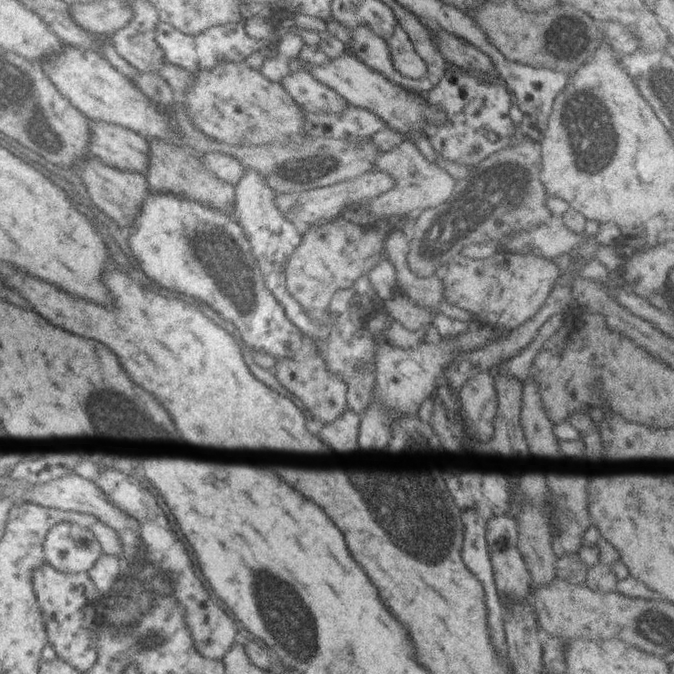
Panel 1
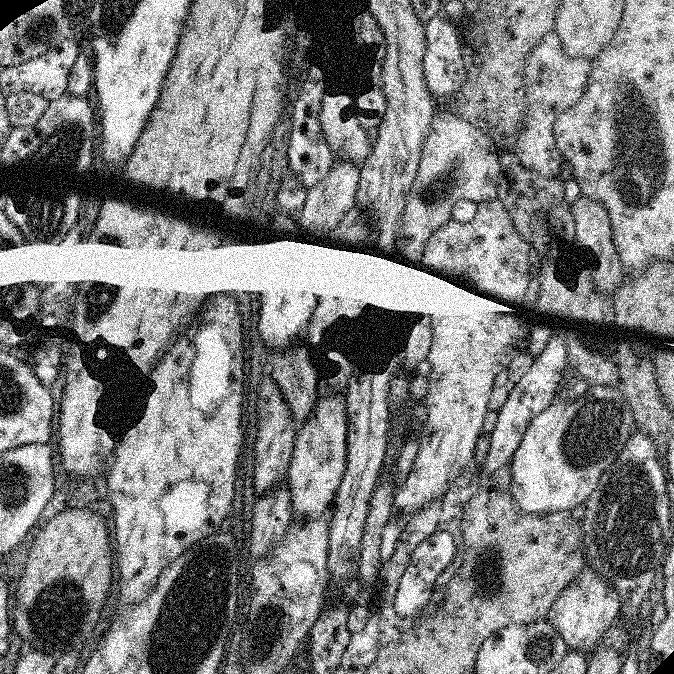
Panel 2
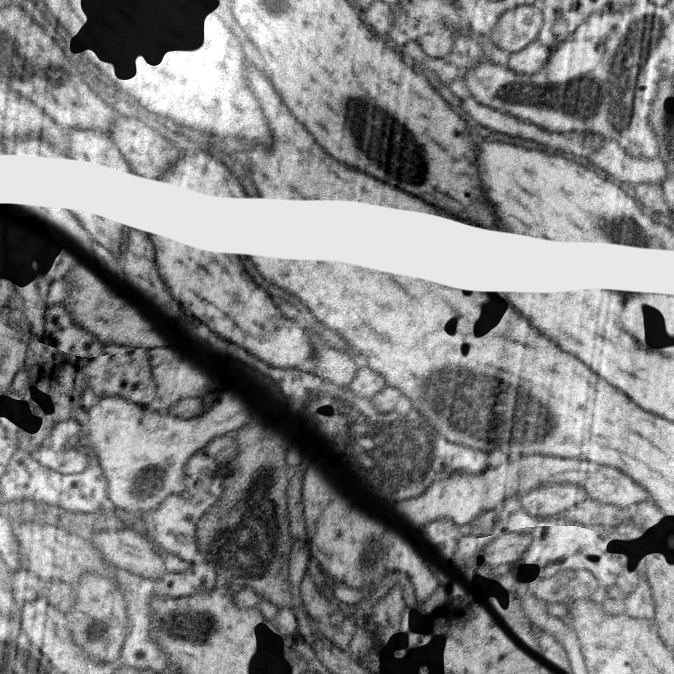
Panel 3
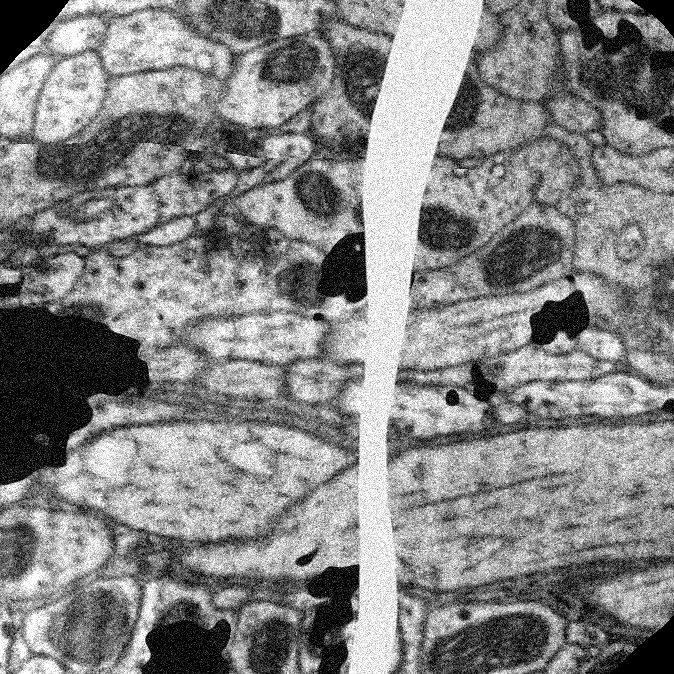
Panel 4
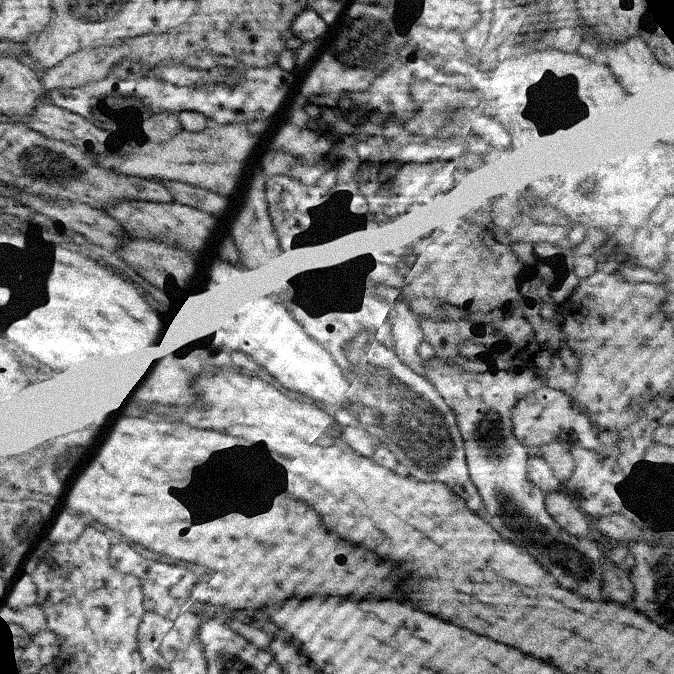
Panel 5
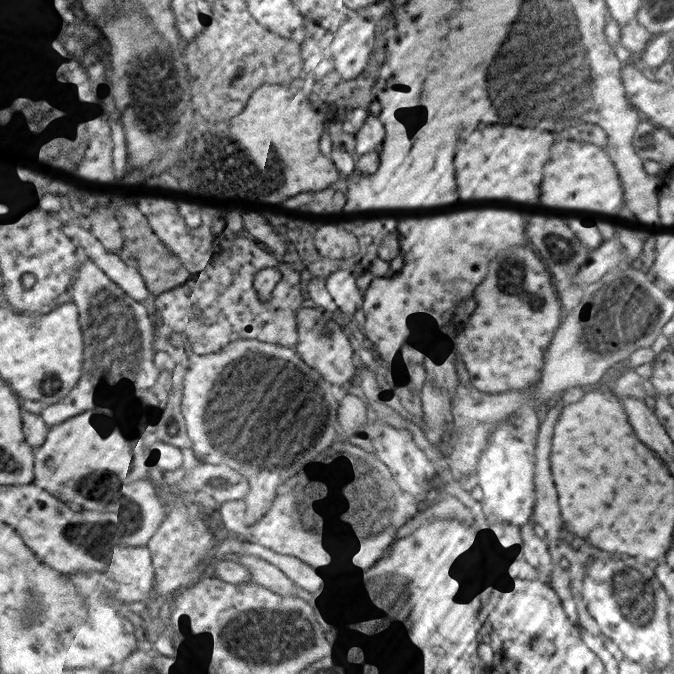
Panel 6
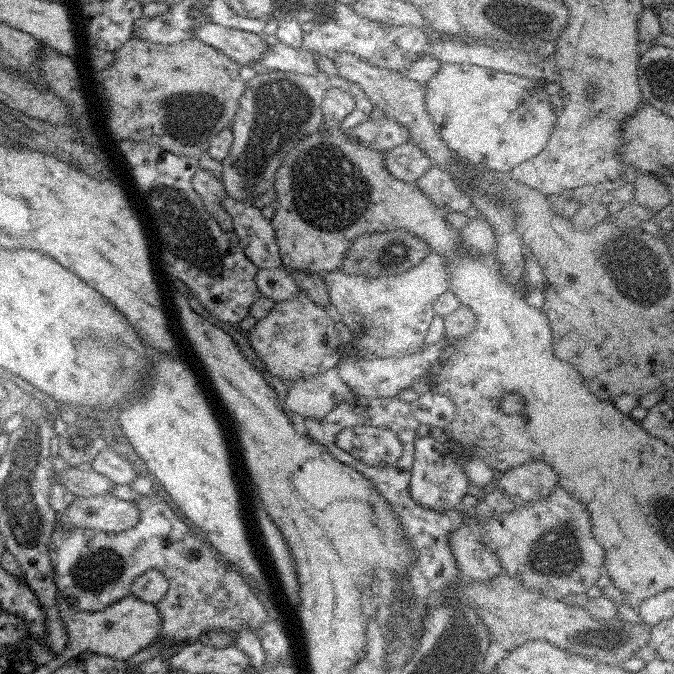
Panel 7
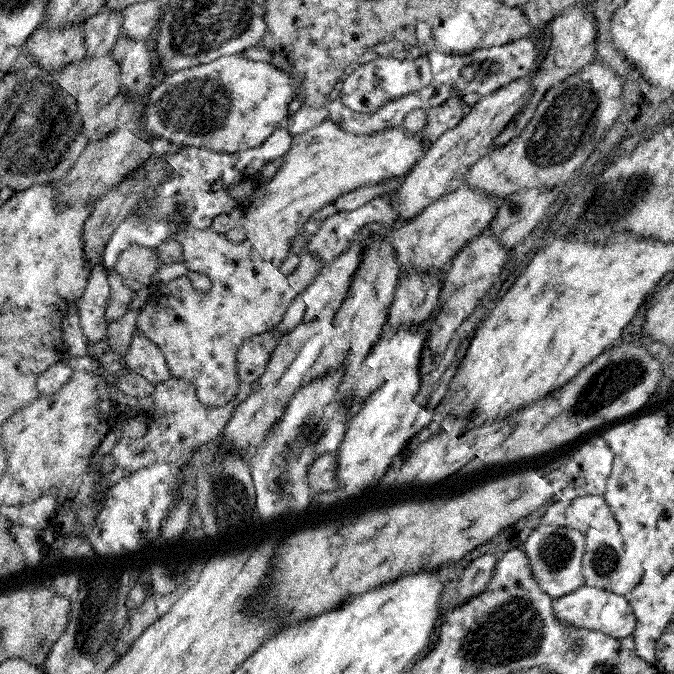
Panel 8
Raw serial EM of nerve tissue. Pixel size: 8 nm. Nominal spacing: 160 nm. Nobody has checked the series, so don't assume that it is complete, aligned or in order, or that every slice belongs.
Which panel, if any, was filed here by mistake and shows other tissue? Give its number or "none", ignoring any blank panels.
6

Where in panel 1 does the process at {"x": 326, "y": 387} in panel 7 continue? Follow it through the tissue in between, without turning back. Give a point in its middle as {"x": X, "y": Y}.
{"x": 341, "y": 436}

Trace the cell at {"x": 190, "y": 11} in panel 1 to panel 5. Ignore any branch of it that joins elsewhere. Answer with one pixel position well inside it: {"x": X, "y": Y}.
{"x": 106, "y": 0}

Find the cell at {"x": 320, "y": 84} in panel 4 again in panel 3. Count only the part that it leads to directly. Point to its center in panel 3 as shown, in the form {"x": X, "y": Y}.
{"x": 144, "y": 455}

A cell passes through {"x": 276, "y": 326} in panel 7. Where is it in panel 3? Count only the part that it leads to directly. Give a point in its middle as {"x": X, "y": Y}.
{"x": 336, "y": 365}

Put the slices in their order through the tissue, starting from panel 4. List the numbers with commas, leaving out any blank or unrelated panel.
4, 2, 8, 5, 3, 1, 7

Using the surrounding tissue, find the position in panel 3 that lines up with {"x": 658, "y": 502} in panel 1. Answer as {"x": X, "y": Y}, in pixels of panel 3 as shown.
{"x": 572, "y": 655}

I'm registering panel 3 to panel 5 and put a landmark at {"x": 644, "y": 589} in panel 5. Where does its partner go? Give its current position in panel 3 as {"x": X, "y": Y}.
{"x": 639, "y": 527}

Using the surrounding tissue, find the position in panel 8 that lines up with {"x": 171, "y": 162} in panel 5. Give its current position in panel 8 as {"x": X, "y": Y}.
{"x": 454, "y": 137}

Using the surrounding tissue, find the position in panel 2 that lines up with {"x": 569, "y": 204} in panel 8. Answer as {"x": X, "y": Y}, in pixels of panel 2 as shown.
{"x": 223, "y": 595}

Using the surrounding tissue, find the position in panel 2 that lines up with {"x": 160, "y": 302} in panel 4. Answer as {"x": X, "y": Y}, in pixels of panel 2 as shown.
{"x": 343, "y": 481}

